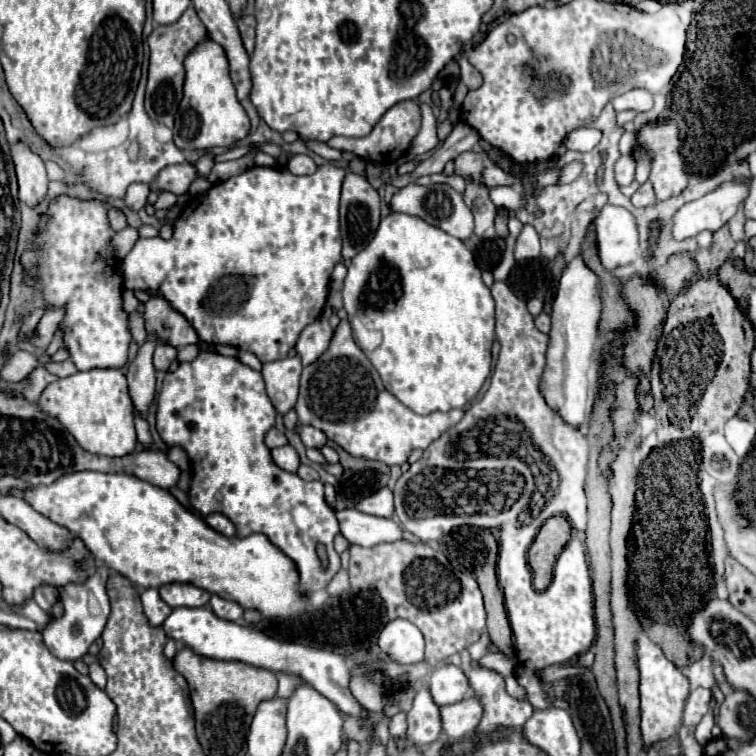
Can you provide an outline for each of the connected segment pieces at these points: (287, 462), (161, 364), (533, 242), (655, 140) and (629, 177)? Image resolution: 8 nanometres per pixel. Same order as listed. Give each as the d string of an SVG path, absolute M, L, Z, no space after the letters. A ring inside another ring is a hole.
M283 445L283 447L277 447L277 449L271 449L271 457L273 457L273 461L275 461L281 469L285 469L285 471L295 473L297 467L299 467L297 451L295 451L291 445Z
M159 343L155 347L155 353L153 353L153 367L157 371L167 371L171 361L177 357L177 349L171 347L171 345L165 345L165 343Z
M523 225L521 233L515 241L513 255L515 255L517 261L537 259L539 257L539 237L537 237L537 231L531 225Z
M673 121L651 123L637 133L637 151L647 149L653 157L649 181L657 199L669 199L679 195L687 187L687 173L683 171L683 159L679 155L679 129Z
M619 157L613 169L615 169L615 181L619 187L629 185L635 179L635 159L633 157Z

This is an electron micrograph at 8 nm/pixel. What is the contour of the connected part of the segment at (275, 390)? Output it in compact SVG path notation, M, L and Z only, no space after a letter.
M287 357L273 363L265 363L261 373L265 379L267 395L277 409L277 413L285 415L289 409L295 407L297 393L299 393L299 377L301 377L301 359Z

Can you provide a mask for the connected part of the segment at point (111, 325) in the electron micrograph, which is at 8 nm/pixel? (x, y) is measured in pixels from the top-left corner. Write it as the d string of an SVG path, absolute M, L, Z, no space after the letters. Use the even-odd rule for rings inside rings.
M59 197L49 205L49 225L47 231L37 235L41 243L39 253L25 253L21 263L25 269L35 265L41 267L41 289L45 291L47 301L57 307L67 307L67 315L63 319L65 327L65 347L71 351L71 361L79 371L89 371L95 367L103 369L121 369L127 363L127 351L131 343L131 335L127 329L127 313L123 311L121 299L121 265L111 255L111 237L115 231L107 223L107 207L101 201L81 201L77 197Z

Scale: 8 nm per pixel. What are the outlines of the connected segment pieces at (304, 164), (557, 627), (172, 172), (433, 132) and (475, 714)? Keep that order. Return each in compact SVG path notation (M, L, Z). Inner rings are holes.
M293 155L293 157L289 159L289 163L287 163L287 169L289 169L293 175L311 175L311 173L317 169L317 165L315 165L313 159L307 157L307 155Z
M499 281L493 283L491 295L495 299L495 333L501 343L501 351L489 389L467 409L465 417L455 427L433 441L425 449L423 457L397 479L393 489L395 513L401 527L411 531L421 541L437 541L441 535L459 525L499 527L497 581L505 593L505 607L521 663L521 671L515 673L517 681L525 687L527 699L535 709L547 709L549 705L567 709L565 681L555 683L555 703L547 703L547 693L541 687L541 671L547 665L561 665L563 661L579 657L593 643L595 621L589 567L583 543L573 544L570 541L558 558L549 587L545 591L537 591L527 565L527 549L539 527L549 517L565 515L573 529L585 527L587 499L583 481L587 475L589 443L579 429L565 425L541 397L539 379L545 369L547 335L535 329L525 301L517 299L507 283ZM493 429L501 429L501 433L495 435ZM541 451L545 465L549 465L559 477L559 481L551 483L551 487L549 483L545 485L549 491L543 491L543 481L539 483L539 477L547 477L545 469L539 465Z
M191 163L169 165L157 173L157 177L151 181L151 189L153 191L171 191L173 195L183 195L195 177L197 177L197 173Z
M419 103L419 107L421 107L421 115L423 115L423 125L421 125L419 135L413 139L411 149L409 149L409 153L413 153L413 155L423 155L439 145L435 115L433 115L431 107L425 103Z
M471 695L459 703L441 707L441 717L443 731L449 735L451 741L455 741L465 735L471 735L477 729L483 717L483 705L475 695Z

